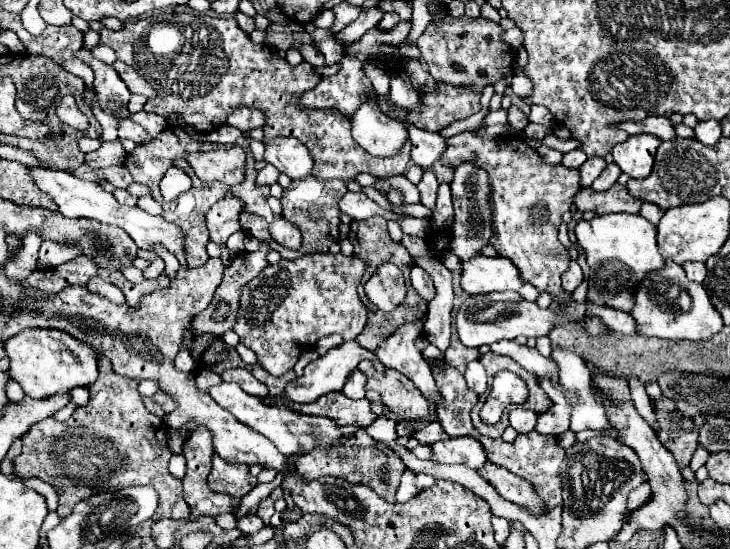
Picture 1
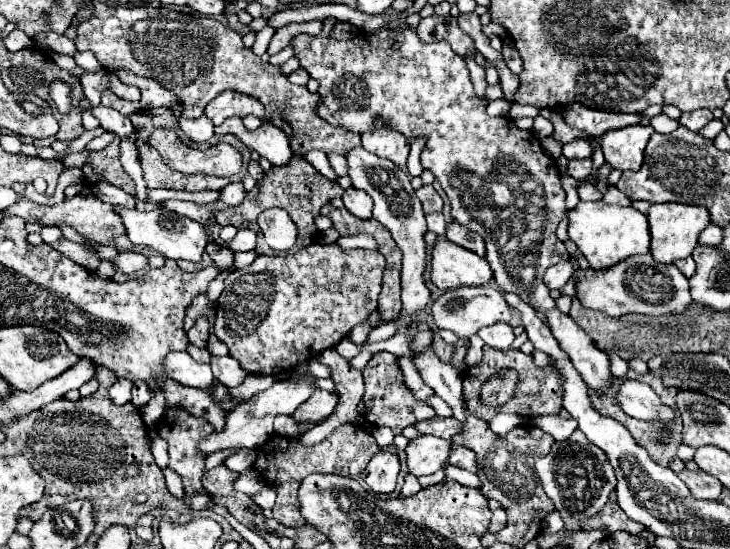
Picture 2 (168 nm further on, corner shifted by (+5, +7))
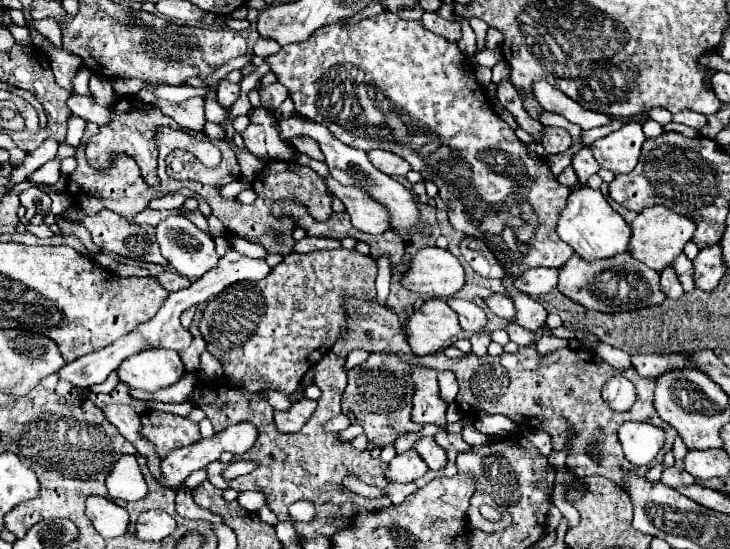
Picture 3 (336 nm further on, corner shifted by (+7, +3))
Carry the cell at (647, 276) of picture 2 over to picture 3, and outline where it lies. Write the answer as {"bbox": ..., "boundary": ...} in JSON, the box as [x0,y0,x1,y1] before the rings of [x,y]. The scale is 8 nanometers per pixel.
{"bbox":[557,255,665,313],"boundary":[[[573,255],[561,269],[557,289],[571,301],[585,309],[603,313],[617,313],[619,309],[641,309],[663,303],[665,295],[659,287],[659,273],[645,267],[641,261],[625,255],[613,255],[613,259],[599,259],[597,263],[585,263],[579,255]]]}

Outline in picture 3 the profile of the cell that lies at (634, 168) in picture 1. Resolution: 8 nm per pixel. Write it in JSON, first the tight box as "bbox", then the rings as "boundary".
{"bbox":[591,121,645,173],"boundary":[[[629,121],[607,137],[597,139],[591,145],[591,151],[603,169],[611,169],[613,173],[629,173],[639,161],[643,141],[645,135],[641,131],[641,123]]]}

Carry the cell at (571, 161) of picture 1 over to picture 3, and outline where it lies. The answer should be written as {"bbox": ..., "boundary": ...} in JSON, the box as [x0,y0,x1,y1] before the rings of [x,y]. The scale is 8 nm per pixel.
{"bbox":[571,147,599,185],"boundary":[[[589,147],[581,149],[581,151],[573,157],[571,165],[573,165],[573,169],[575,169],[577,179],[579,179],[579,183],[581,183],[581,185],[585,185],[585,183],[587,183],[587,179],[589,179],[593,173],[597,173],[597,171],[599,171],[599,163],[597,163],[597,161],[595,161],[595,157],[591,155],[591,149],[589,149]]]}

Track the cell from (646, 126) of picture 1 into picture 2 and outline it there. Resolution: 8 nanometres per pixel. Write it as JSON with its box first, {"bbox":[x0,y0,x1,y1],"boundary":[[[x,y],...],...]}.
{"bbox":[563,103,641,137],"boundary":[[[579,103],[565,107],[563,119],[567,125],[585,131],[589,137],[601,137],[603,133],[607,133],[611,129],[621,129],[621,127],[641,123],[639,113],[611,113],[611,111],[589,109]]]}

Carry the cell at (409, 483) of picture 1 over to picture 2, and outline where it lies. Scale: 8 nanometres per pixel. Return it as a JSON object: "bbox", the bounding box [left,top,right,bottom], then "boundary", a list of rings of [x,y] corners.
{"bbox":[405,435,451,477],"boundary":[[[421,435],[413,439],[405,449],[409,473],[421,477],[439,471],[451,455],[451,445],[451,441],[435,435]]]}

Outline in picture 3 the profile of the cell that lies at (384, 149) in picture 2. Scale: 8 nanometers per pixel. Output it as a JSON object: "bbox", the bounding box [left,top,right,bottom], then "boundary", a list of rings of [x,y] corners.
{"bbox":[369,149,411,177],"boundary":[[[375,149],[375,151],[369,151],[369,161],[385,175],[389,177],[397,177],[397,175],[407,175],[411,171],[409,163],[405,163],[405,159],[399,159],[397,155],[393,153],[387,153],[387,151],[381,151],[381,149]]]}

